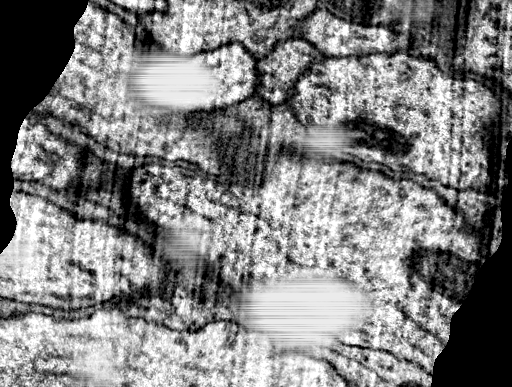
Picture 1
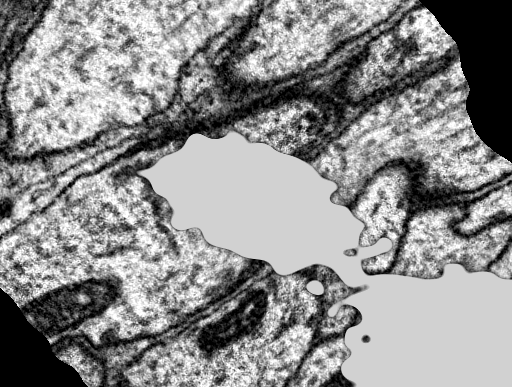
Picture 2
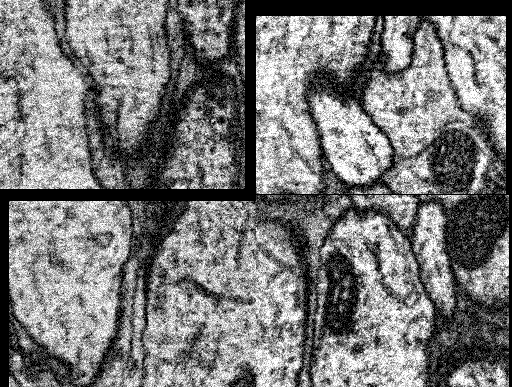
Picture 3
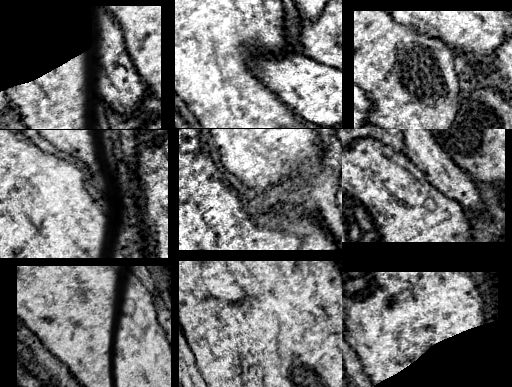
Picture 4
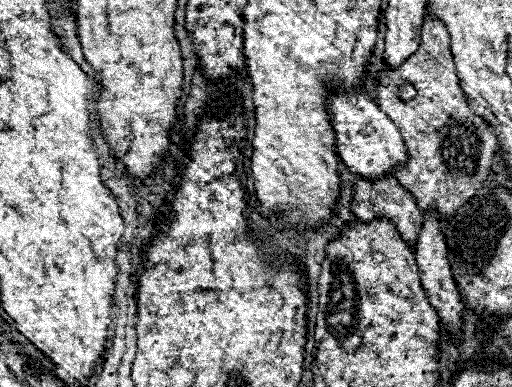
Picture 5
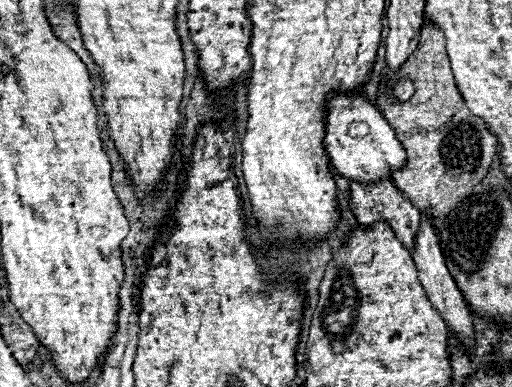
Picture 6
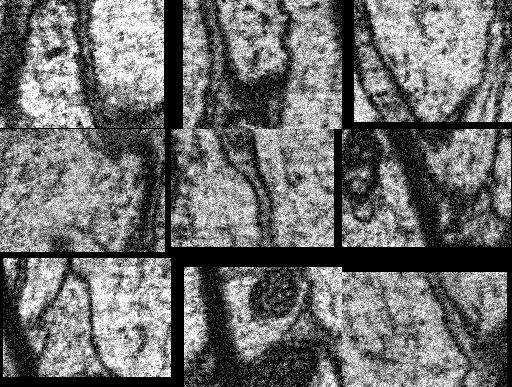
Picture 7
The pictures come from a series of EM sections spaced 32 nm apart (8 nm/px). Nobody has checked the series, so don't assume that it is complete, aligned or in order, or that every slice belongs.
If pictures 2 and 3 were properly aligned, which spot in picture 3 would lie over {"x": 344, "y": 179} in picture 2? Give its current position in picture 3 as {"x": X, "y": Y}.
{"x": 291, "y": 130}

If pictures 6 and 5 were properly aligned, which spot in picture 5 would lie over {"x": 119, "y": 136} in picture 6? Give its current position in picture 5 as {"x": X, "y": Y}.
{"x": 109, "y": 134}

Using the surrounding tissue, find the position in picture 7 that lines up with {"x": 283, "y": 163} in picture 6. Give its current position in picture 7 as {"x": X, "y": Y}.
{"x": 136, "y": 23}

